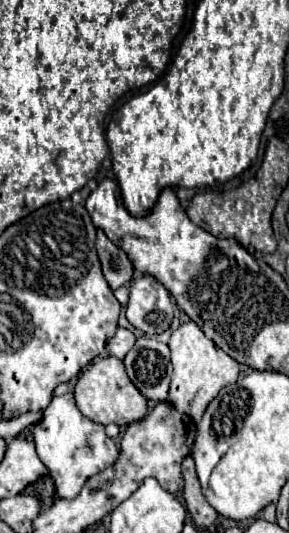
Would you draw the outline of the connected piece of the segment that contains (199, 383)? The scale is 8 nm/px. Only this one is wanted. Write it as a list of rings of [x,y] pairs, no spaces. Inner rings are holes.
[[[187,321],[173,331],[169,339],[169,349],[171,349],[171,365],[173,365],[169,403],[179,413],[189,415],[193,421],[201,421],[207,405],[217,397],[217,393],[225,385],[237,381],[239,363],[233,357],[229,357],[223,349],[219,349],[193,321]]]

